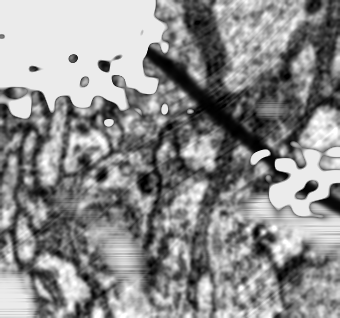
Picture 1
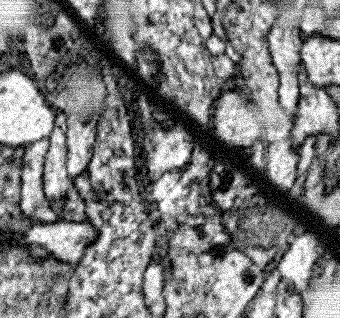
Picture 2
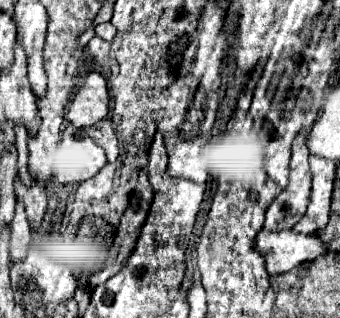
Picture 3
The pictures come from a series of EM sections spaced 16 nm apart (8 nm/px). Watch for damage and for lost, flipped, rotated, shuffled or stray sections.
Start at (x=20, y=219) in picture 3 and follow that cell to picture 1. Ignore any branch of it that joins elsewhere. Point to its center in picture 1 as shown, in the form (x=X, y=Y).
(x=26, y=242)

